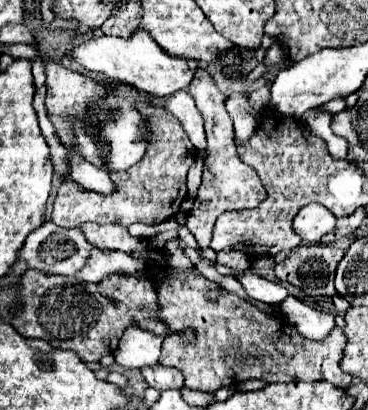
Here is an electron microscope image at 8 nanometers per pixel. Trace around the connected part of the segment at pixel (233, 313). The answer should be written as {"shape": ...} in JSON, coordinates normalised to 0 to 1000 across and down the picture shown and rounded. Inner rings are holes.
{"shape":[[[462,659],[440,673],[413,673],[413,688],[429,712],[429,780],[462,800],[462,820],[446,824],[440,839],[435,888],[484,898],[500,912],[500,937],[511,946],[587,956],[614,937],[690,922],[717,932],[788,932],[799,922],[886,927],[929,951],[951,941],[957,917],[924,902],[924,868],[940,844],[929,800],[913,795],[880,829],[832,829],[761,761],[717,761],[685,737],[598,707],[587,688],[554,678],[533,659]],[[576,707],[598,707],[587,732],[565,727],[565,712]],[[505,800],[533,810],[522,834],[484,820]]]}

